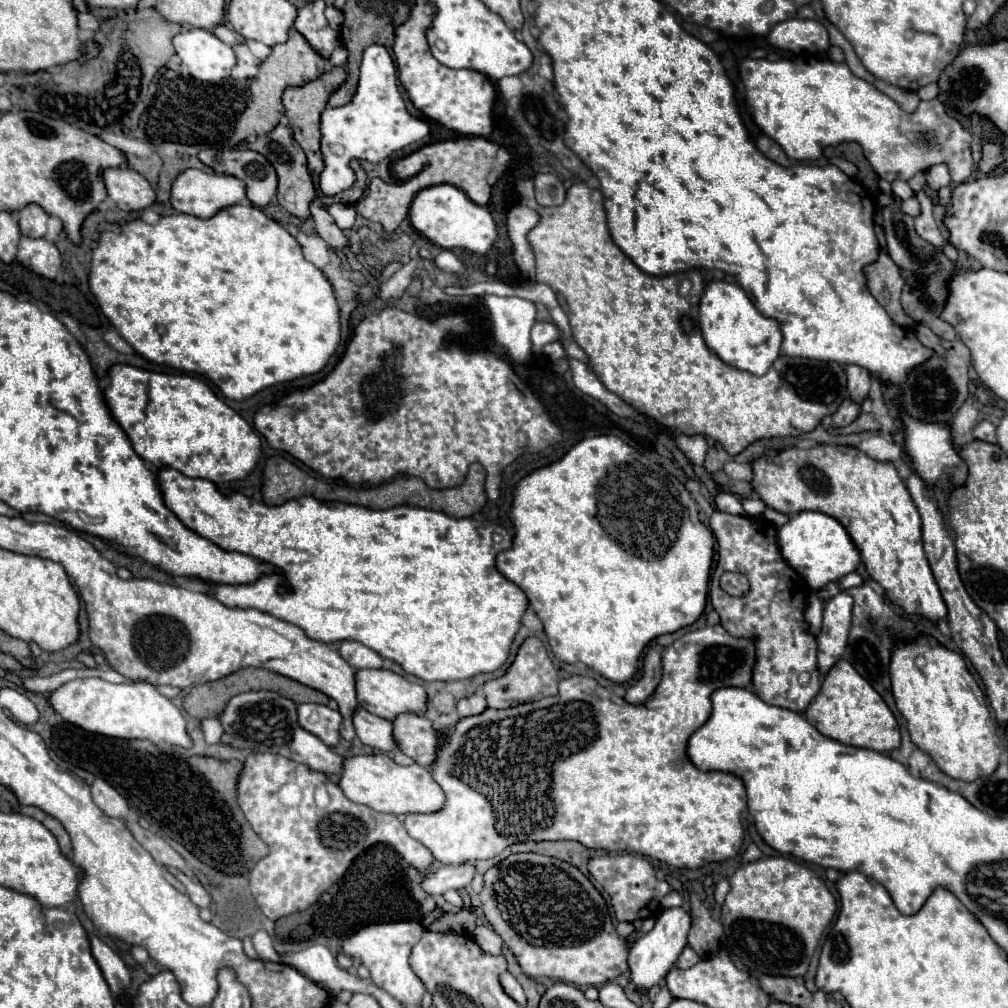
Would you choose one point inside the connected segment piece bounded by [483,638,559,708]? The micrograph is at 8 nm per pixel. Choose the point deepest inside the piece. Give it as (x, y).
(530, 677)

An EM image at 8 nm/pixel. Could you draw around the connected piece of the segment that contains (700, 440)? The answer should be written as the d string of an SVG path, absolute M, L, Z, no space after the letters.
M677 434L675 438L677 446L687 454L687 458L693 464L703 466L705 462L705 452L707 452L707 440L703 436L685 436L685 434Z

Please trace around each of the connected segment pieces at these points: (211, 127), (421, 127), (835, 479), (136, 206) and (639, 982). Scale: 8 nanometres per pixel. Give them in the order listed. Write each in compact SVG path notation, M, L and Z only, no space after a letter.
M289 30L289 40L283 44L273 46L271 56L259 66L257 80L223 80L219 84L201 84L191 76L183 76L175 70L167 70L157 84L157 94L151 108L145 112L143 132L151 144L163 142L181 142L181 144L203 144L213 148L235 148L247 136L261 136L269 134L285 114L281 104L283 90L289 86L301 86L311 80L317 80L325 72L325 60L307 44L307 40L295 30Z
M373 44L365 50L363 62L361 62L361 76L359 76L359 88L353 96L353 100L341 108L327 106L321 116L321 152L325 156L325 170L321 172L319 186L323 194L331 192L343 192L353 184L353 172L349 168L349 160L363 158L369 162L379 162L393 152L419 142L423 136L429 134L429 126L407 112L405 102L397 88L397 76L395 76L395 64L389 52Z
M815 446L811 450L789 448L783 450L771 462L753 462L753 490L757 490L759 498L773 510L781 514L797 514L803 510L823 512L841 522L853 540L855 548L861 554L861 562L867 568L871 580L883 586L885 596L891 604L901 608L907 616L919 614L933 622L947 618L947 606L941 598L937 582L931 574L929 562L923 552L921 542L921 516L909 496L909 490L903 488L903 480L899 478L895 466L891 462L877 462L851 446Z
M129 166L105 170L103 180L109 198L125 212L137 212L155 202L155 190L151 184Z
M669 908L669 910L663 910L663 914L657 918L653 930L635 942L635 946L629 950L627 964L631 972L631 982L635 984L637 992L647 994L653 986L657 986L667 976L675 960L679 958L681 950L687 946L689 928L691 928L689 912L685 912L683 908Z

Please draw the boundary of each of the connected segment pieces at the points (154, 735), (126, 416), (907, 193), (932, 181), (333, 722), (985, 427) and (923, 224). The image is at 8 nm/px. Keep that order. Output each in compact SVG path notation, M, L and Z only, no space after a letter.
M77 678L63 686L59 686L51 698L51 706L55 712L75 726L83 730L115 736L115 738L141 738L153 744L173 744L191 748L193 742L187 734L187 722L181 710L149 682L133 682L133 684L111 684L101 678Z
M115 364L109 370L109 378L111 384L105 390L105 400L113 418L127 432L135 452L155 468L175 468L189 478L205 478L213 484L219 484L243 480L257 466L261 458L261 438L233 408L219 400L203 380L189 374L169 376L161 372L147 372L125 364Z
M899 179L891 183L891 191L902 200L907 200L915 196L909 184Z
M939 164L939 166L933 166L925 172L925 178L927 178L927 186L931 190L939 190L943 186L949 186L951 184L951 178L949 178L949 170L945 164Z
M299 704L297 718L301 728L323 740L327 746L333 748L339 744L339 726L343 722L343 716L337 710L321 704Z
M983 420L975 426L973 430L973 436L977 440L983 440L983 442L989 442L989 444L995 444L997 442L997 436L995 436L995 426L989 422L989 420Z
M923 190L917 194L917 200L921 204L921 214L915 218L915 230L923 240L937 244L937 224L933 218L933 204Z

